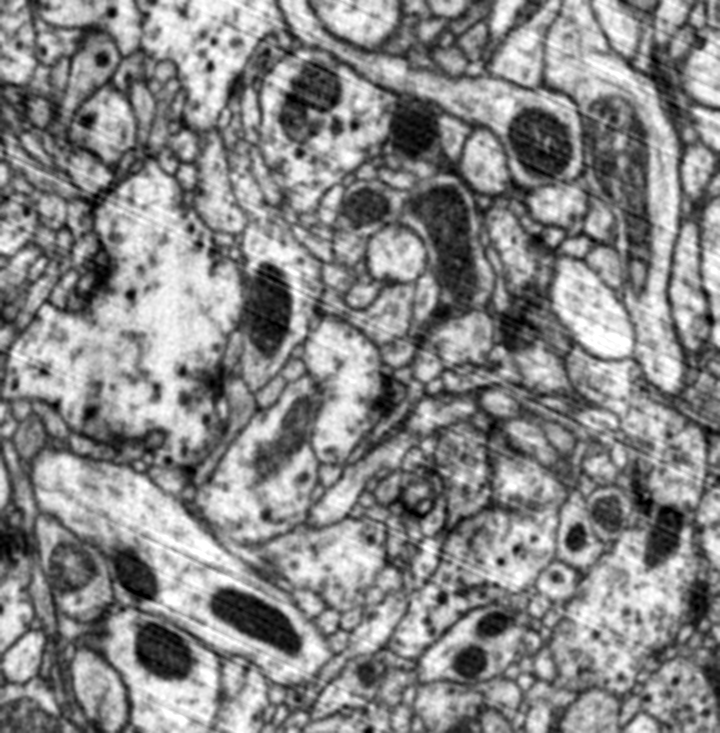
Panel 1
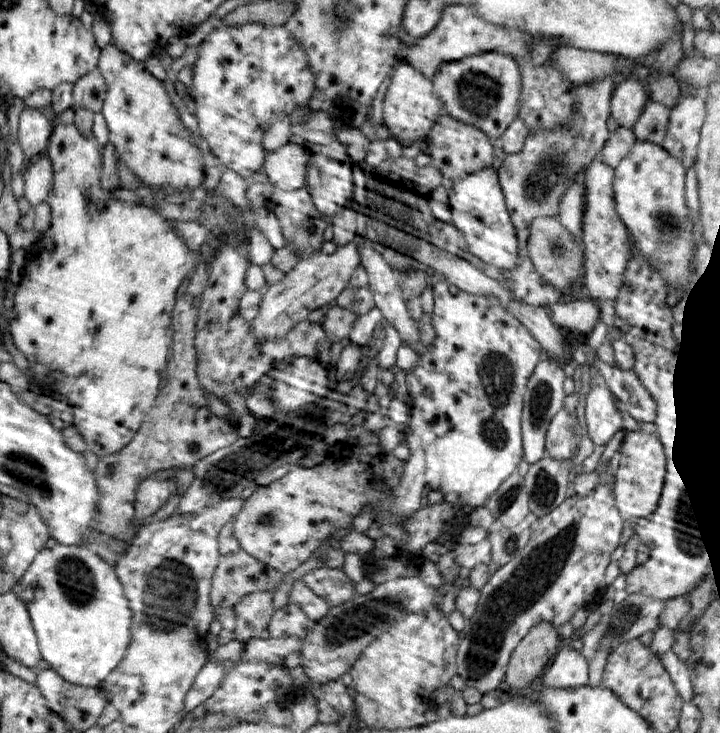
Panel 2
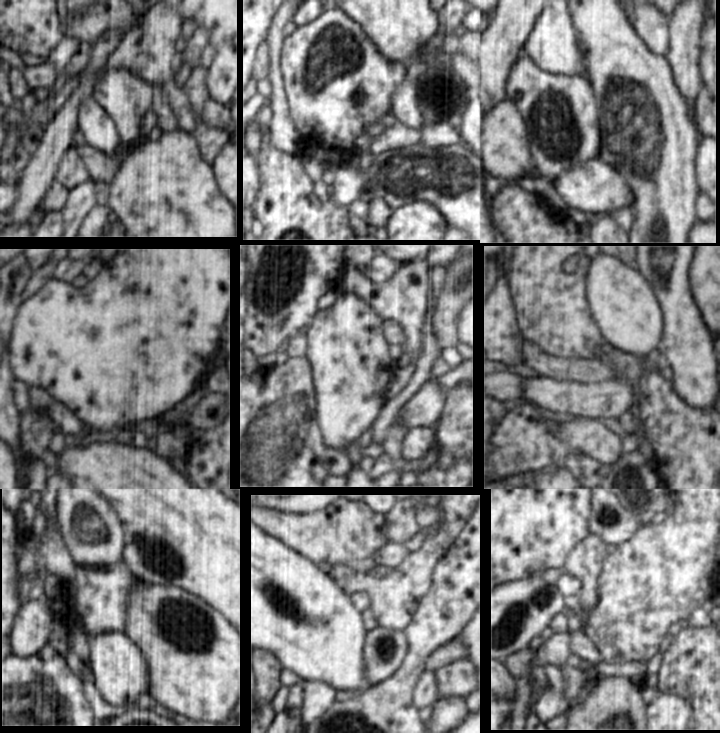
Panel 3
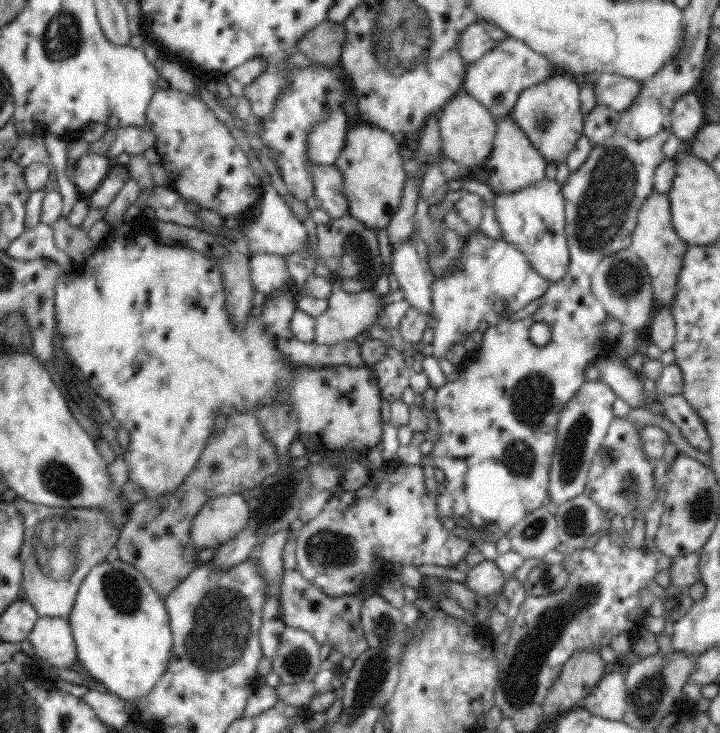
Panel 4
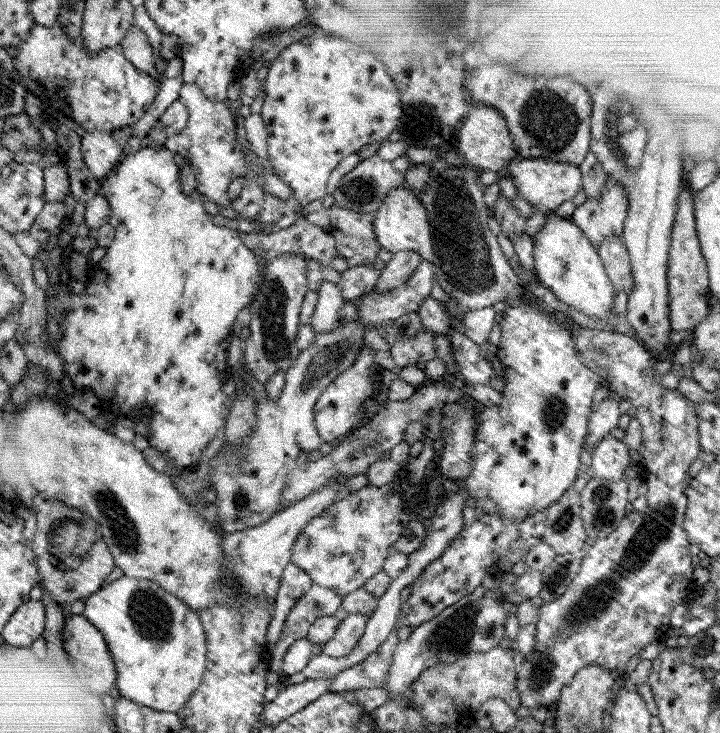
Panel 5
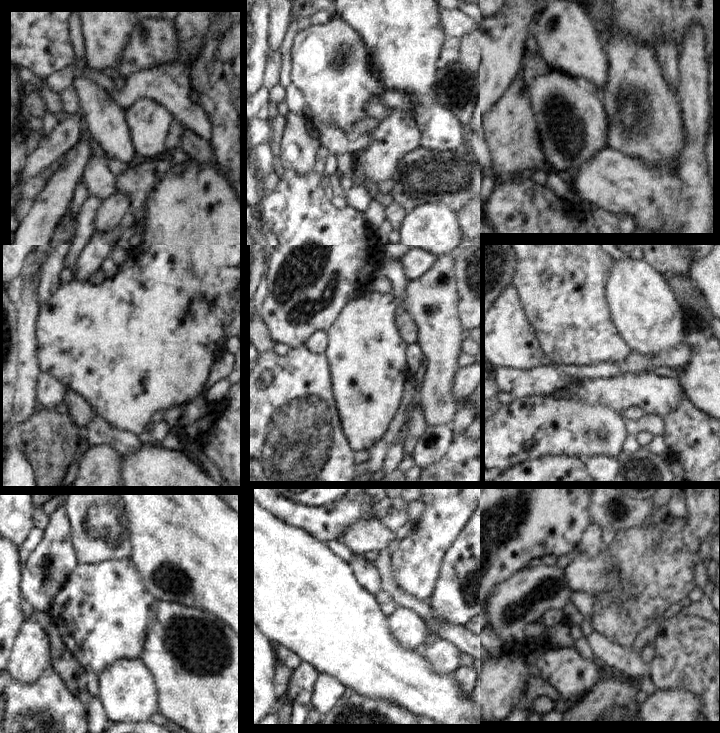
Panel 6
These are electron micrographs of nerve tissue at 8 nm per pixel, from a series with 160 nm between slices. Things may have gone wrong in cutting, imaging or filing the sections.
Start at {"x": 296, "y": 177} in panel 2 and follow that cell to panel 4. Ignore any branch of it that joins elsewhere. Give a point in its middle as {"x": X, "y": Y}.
{"x": 330, "y": 183}

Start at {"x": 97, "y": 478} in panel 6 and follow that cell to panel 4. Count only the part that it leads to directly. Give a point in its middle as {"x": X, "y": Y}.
{"x": 61, "y": 545}

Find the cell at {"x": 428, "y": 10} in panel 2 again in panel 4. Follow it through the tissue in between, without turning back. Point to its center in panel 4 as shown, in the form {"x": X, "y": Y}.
{"x": 474, "y": 43}

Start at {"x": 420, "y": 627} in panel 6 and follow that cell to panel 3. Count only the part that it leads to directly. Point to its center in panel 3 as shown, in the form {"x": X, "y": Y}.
{"x": 385, "y": 650}

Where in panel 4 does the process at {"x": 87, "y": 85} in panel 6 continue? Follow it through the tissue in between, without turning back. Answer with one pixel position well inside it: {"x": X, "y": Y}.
{"x": 91, "y": 170}

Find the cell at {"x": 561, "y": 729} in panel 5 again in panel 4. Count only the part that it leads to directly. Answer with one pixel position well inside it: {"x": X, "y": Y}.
{"x": 584, "y": 671}

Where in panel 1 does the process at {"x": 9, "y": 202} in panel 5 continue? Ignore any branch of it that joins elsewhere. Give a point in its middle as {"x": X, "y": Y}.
{"x": 5, "y": 231}

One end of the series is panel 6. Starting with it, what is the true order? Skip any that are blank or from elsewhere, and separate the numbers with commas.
6, 3, 1, 5, 2, 4

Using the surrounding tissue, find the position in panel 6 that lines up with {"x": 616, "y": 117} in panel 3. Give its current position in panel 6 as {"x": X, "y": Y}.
{"x": 612, "y": 107}

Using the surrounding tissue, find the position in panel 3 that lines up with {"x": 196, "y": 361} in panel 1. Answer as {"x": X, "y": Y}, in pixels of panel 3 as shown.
{"x": 194, "y": 339}

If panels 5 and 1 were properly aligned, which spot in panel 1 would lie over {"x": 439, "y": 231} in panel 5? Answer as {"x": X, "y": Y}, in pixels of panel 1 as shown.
{"x": 428, "y": 252}

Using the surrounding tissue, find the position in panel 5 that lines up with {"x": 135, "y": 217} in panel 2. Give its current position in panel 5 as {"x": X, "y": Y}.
{"x": 193, "y": 237}

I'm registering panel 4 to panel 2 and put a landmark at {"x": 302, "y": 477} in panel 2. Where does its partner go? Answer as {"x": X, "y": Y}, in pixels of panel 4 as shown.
{"x": 360, "y": 498}

